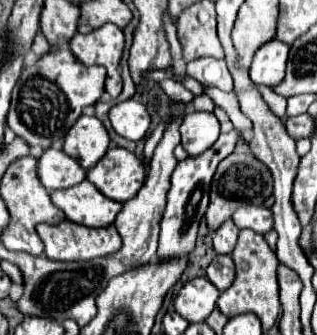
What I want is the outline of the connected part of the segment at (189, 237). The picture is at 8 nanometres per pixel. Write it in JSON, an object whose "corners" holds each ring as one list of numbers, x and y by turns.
{"corners":[[232,130,228,134,220,134,220,138,214,142,210,150,200,154,198,158,186,158,182,160,174,174,172,174,172,184,166,196,166,210,160,222,160,240,158,240,158,260,170,260,170,258,180,258,180,256,190,256,196,244,196,234,198,234,198,224,202,216,206,214,208,208,208,194,210,194,210,182,216,172,216,166,220,160,224,160,228,154,234,152,238,140,242,138,240,130]]}

